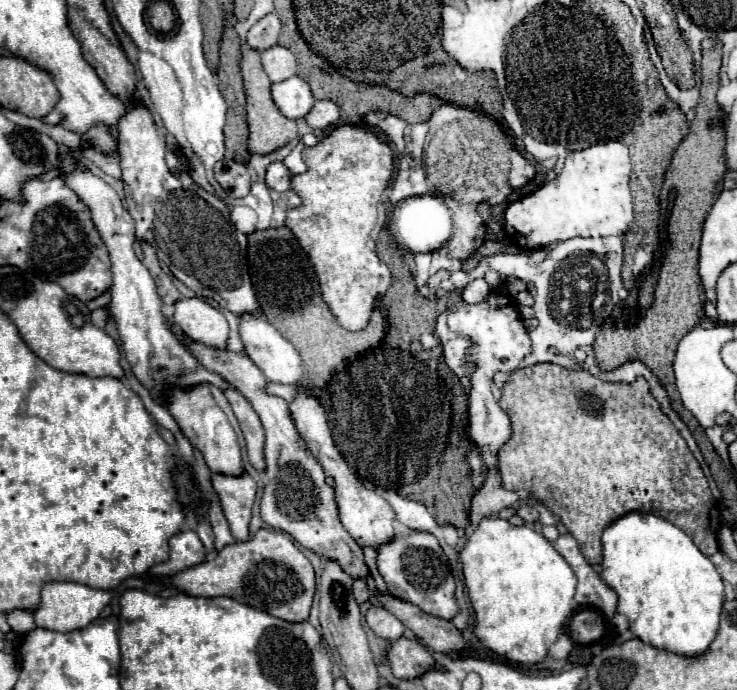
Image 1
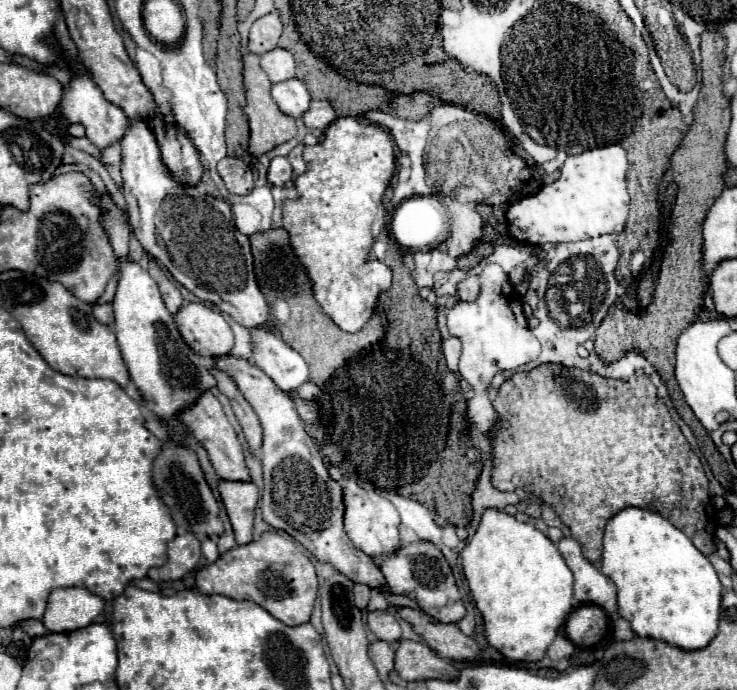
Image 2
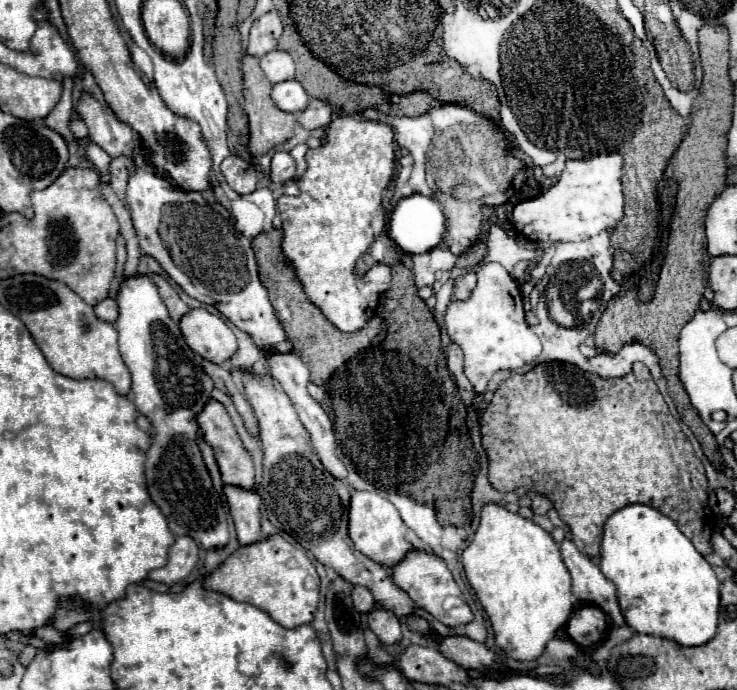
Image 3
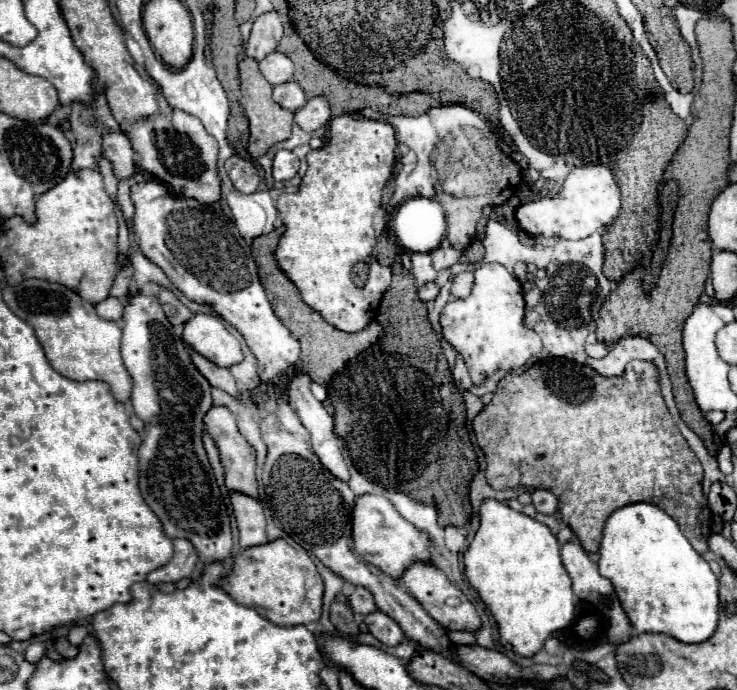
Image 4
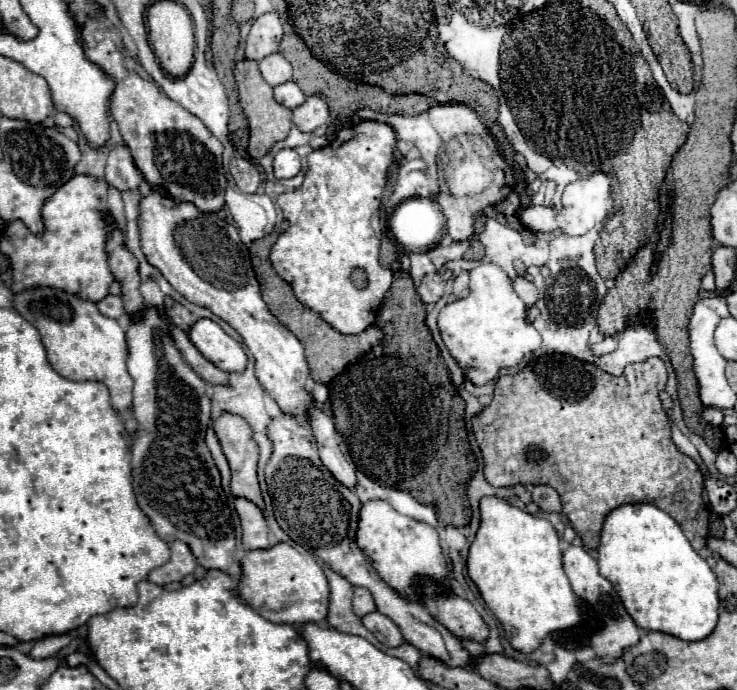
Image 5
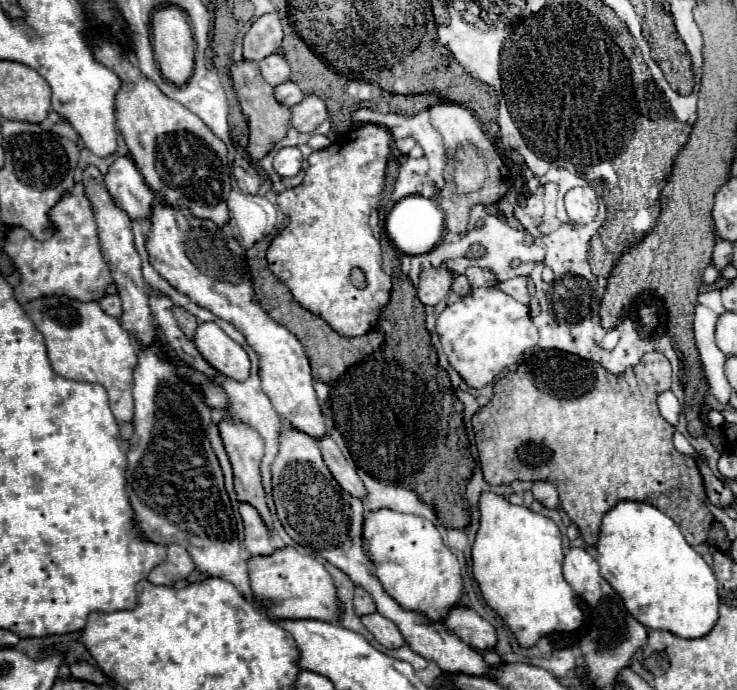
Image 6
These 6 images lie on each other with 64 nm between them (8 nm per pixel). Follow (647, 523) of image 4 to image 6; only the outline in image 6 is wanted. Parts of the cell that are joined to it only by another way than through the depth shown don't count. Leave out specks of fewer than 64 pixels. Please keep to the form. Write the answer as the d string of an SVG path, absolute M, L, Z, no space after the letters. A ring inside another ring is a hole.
M632 500L618 502L602 518L596 550L598 550L596 560L602 578L610 582L610 586L620 594L626 610L646 628L668 630L680 638L700 638L714 628L718 620L718 602L720 602L718 582L714 578L714 572L704 562L704 558L698 552L694 552L694 548L684 540L674 520L668 518L658 508L646 502L632 502Z

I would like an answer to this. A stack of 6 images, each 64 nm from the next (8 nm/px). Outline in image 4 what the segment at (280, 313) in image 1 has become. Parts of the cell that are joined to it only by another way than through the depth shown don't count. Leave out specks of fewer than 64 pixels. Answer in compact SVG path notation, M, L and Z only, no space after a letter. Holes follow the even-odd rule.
M270 232L264 236L258 236L252 242L252 256L256 260L258 266L258 276L260 282L264 284L266 296L276 312L276 316L282 320L282 324L292 332L292 336L300 342L302 346L302 362L304 368L308 372L308 376L318 382L318 384L326 384L338 370L344 368L344 364L352 358L356 358L360 352L364 352L366 348L370 348L382 334L382 326L378 322L370 322L364 330L354 332L354 334L346 334L340 332L338 328L334 328L332 324L328 324L318 312L314 312L310 306L306 306L300 298L298 288L278 270L276 262L274 262L274 250L278 244L278 232Z

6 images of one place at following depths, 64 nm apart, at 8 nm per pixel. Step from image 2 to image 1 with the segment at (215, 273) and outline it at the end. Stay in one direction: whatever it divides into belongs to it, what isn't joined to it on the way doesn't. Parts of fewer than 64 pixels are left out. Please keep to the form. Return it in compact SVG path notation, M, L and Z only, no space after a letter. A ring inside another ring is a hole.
M136 104L118 122L118 154L124 182L124 200L136 222L136 238L148 242L160 262L194 290L200 298L212 298L234 316L256 312L262 316L256 290L248 272L248 238L230 222L222 200L206 194L196 184L184 184L166 166L166 144L146 106Z

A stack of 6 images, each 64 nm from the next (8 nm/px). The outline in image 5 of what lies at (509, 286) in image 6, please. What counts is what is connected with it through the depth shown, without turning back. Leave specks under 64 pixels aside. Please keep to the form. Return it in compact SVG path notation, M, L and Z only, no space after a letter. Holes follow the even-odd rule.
M516 276L516 278L512 280L512 286L514 286L516 294L524 300L526 306L532 306L532 304L538 300L538 290L536 290L536 286L534 286L532 282L526 282L524 276Z

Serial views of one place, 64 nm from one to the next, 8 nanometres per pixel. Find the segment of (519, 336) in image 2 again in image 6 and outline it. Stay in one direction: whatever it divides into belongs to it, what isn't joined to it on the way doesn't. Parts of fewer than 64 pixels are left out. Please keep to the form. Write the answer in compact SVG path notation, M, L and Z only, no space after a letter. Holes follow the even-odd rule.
M469 267L466 276L472 292L446 310L436 320L436 332L450 366L472 388L490 384L504 368L514 364L520 354L538 342L538 330L530 320L530 308L512 296L494 290L490 270Z

